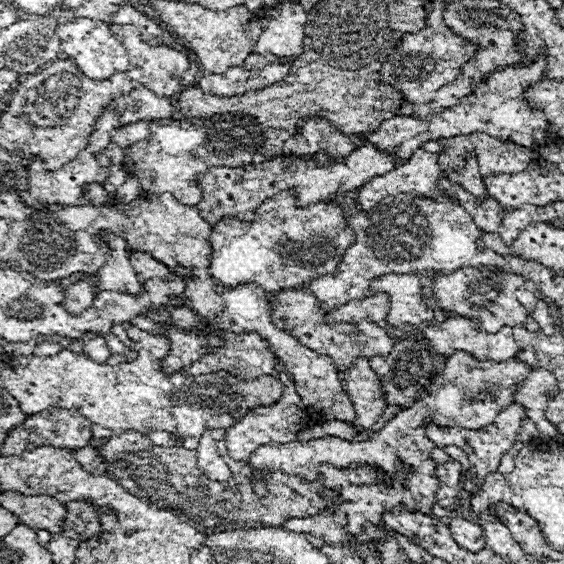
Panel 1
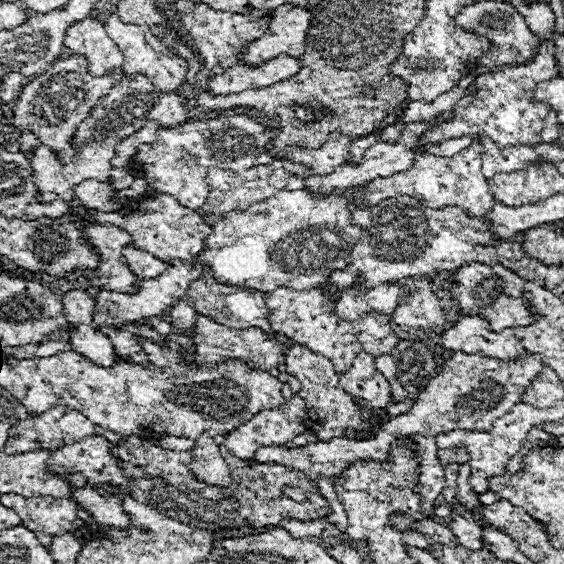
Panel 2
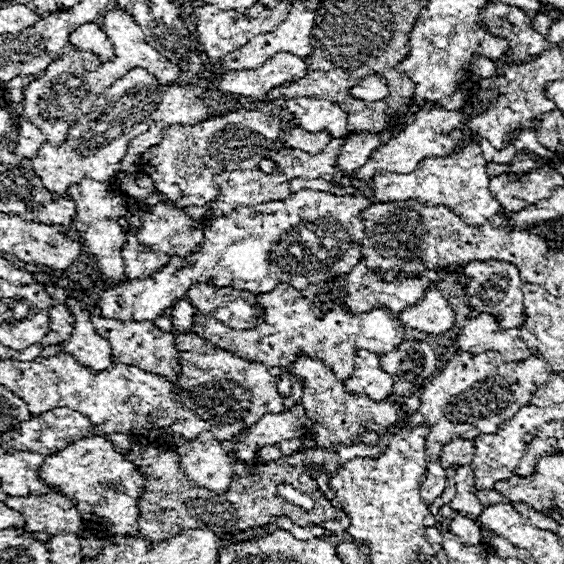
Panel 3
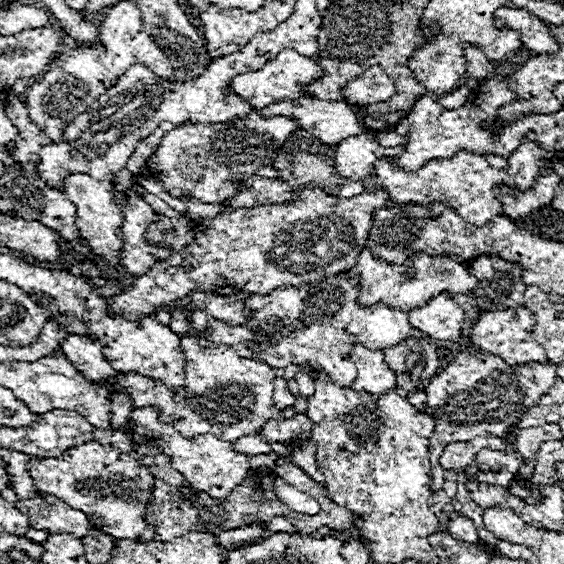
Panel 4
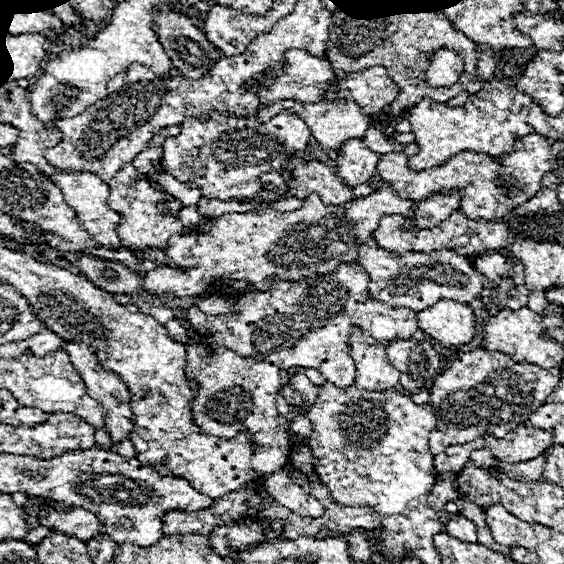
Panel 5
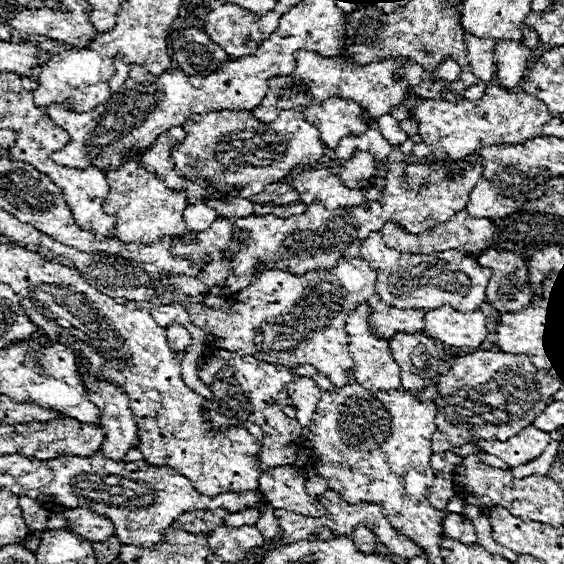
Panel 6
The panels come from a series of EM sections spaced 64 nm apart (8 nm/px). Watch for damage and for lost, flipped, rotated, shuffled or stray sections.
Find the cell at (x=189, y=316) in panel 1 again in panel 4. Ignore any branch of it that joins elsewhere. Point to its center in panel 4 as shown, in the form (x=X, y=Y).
(x=180, y=326)

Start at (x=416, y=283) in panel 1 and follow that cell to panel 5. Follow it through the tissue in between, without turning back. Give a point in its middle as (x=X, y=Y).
(x=451, y=323)

